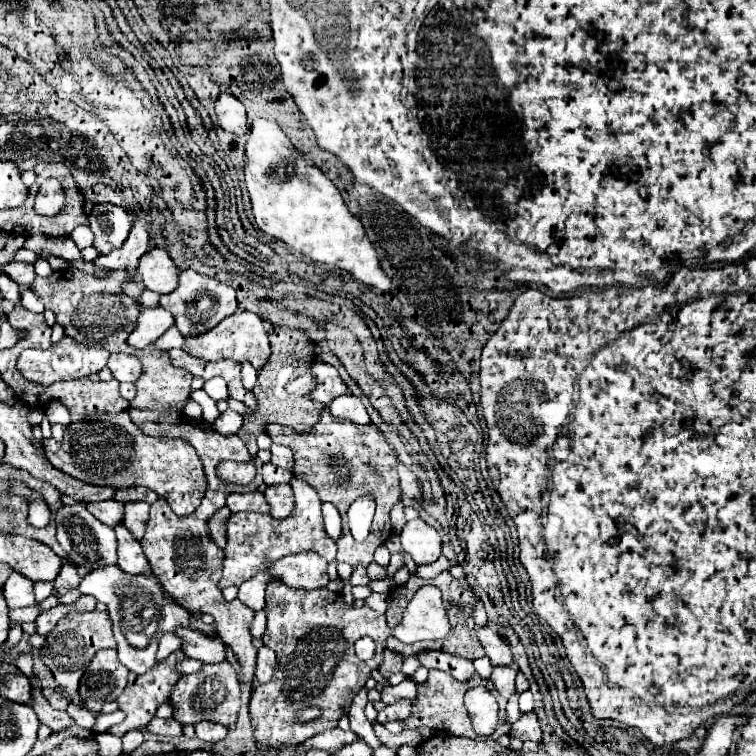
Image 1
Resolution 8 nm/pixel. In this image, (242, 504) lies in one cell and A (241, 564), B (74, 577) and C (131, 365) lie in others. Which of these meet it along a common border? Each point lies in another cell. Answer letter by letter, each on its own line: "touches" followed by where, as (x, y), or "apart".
A: touches (251, 511)
B: apart
C: apart

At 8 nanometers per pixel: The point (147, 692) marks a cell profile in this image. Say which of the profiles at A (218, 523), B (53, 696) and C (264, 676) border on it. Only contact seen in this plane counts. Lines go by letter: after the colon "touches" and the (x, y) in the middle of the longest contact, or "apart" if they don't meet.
A: apart
B: apart
C: apart

